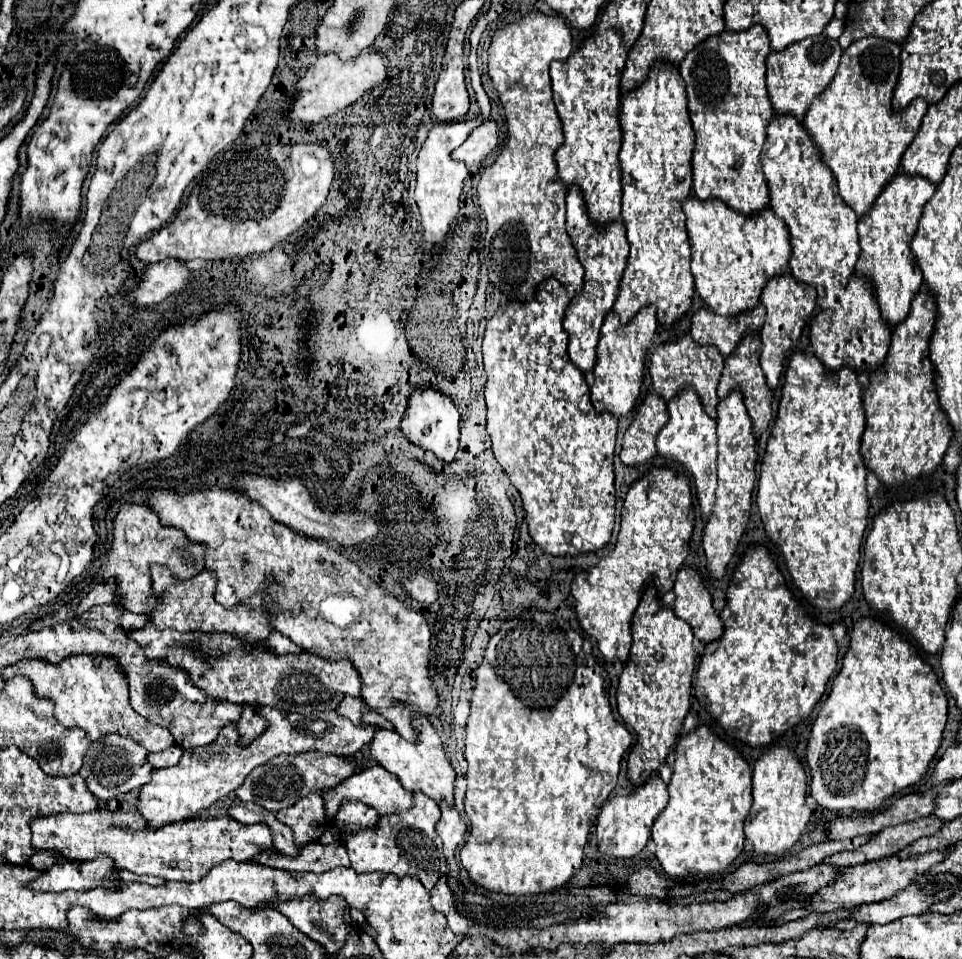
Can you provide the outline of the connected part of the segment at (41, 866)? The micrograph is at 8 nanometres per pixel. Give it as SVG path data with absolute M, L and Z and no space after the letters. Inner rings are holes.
M35 852L27 861L27 865L37 870L44 870L60 860L65 860L54 852Z

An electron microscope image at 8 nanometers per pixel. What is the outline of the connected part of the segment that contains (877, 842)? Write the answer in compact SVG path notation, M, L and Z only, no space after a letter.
M928 816L928 818L908 822L908 824L884 828L882 832L874 834L866 844L858 846L856 850L850 850L850 852L844 850L834 856L828 856L824 864L842 868L842 866L856 866L856 864L864 864L870 860L880 860L884 856L892 856L900 852L902 848L906 848L908 844L912 844L914 840L922 836L932 836L932 832L938 832L942 824L944 822L936 820L934 816Z

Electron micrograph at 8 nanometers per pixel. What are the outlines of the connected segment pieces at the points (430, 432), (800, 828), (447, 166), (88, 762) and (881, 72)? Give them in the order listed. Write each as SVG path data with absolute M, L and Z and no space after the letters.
M414 386L410 390L408 408L406 408L406 414L404 414L400 426L410 442L422 446L424 450L434 452L444 462L454 460L456 450L458 450L458 438L460 438L460 414L458 414L454 402L448 396L444 396L442 392Z
M772 746L756 760L756 764L754 764L754 790L752 790L754 804L752 804L752 810L746 818L746 826L744 826L746 838L752 842L756 854L784 854L784 852L788 852L788 848L792 848L800 840L800 836L806 830L808 820L812 816L810 808L806 806L806 792L808 792L806 770L802 766L802 762L798 760L798 756L790 748Z
M476 114L468 120L460 122L450 122L450 124L436 124L430 132L426 142L420 148L418 160L416 160L416 194L414 200L418 204L420 216L422 216L422 230L424 230L424 240L426 242L442 242L450 230L450 224L454 222L458 214L458 198L462 190L462 182L468 176L468 168L462 162L456 162L450 158L452 150L458 148L468 134L484 122L482 114Z
M108 734L100 740L94 740L84 756L84 764L80 768L80 776L84 778L88 790L100 798L110 800L118 794L126 794L132 790L132 782L148 782L152 774L152 766L148 762L148 750L144 750L136 740L122 734Z
M878 36L860 38L844 50L836 76L804 116L806 130L820 146L824 162L838 180L840 196L858 216L870 210L886 182L898 172L902 154L914 140L914 132L920 128L928 108L922 98L916 98L902 111L892 108L892 90L898 74L900 44Z

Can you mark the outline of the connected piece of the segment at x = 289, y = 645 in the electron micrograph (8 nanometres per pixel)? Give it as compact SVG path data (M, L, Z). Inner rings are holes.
M272 632L268 642L270 642L270 648L272 648L276 654L296 654L296 652L302 652L300 646L296 646L290 638L282 636L280 632Z

